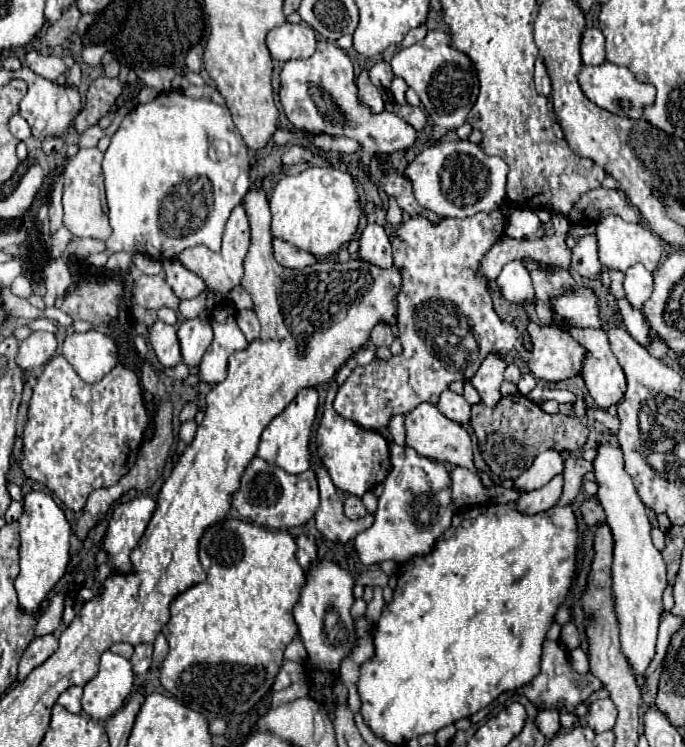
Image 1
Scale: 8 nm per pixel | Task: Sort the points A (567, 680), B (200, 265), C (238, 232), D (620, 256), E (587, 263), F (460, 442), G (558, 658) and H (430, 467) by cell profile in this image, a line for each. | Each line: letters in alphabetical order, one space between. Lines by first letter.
A G
B C
D
E
F
H

